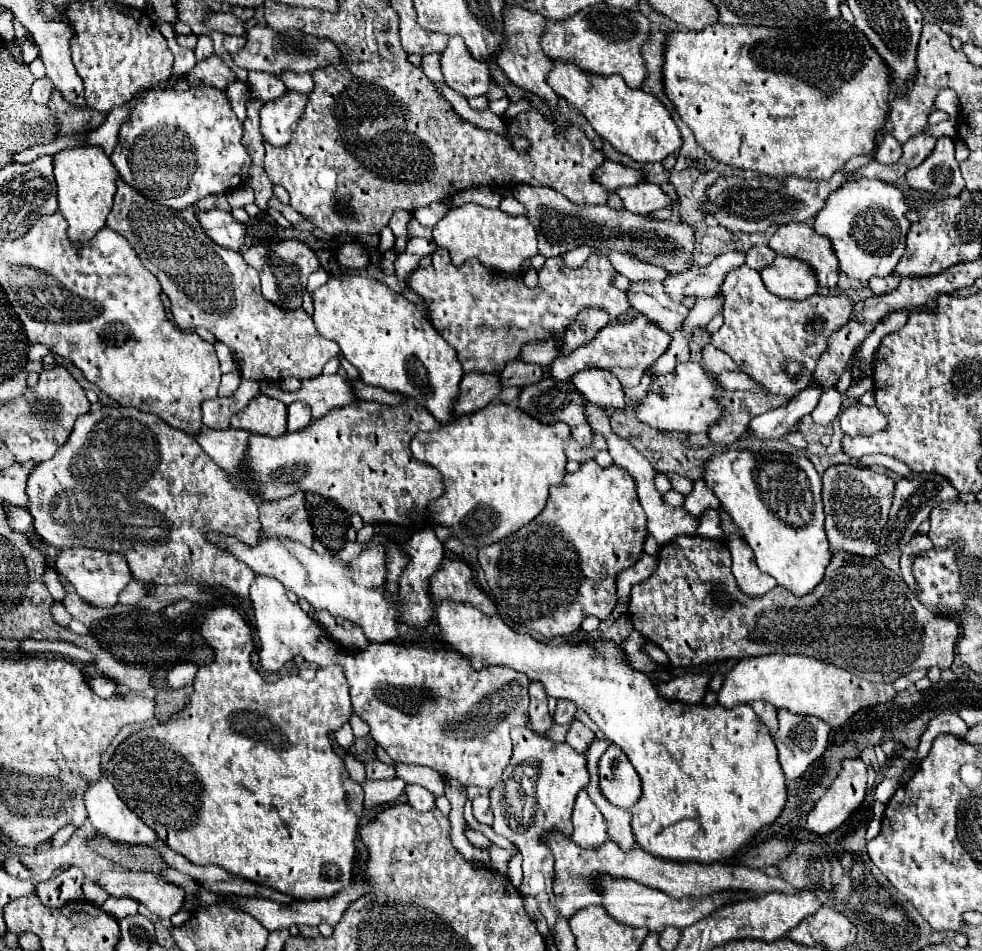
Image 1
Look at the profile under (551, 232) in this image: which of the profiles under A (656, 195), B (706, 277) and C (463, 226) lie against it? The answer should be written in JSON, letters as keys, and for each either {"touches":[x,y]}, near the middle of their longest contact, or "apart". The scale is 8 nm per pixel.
{"A":{"touches":[635,213]},"B":{"touches":[681,273]},"C":{"touches":[535,231]}}

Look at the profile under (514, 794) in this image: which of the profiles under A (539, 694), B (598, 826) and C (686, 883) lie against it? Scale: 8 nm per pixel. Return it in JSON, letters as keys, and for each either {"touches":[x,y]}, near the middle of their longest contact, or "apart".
{"A":{"touches":[536,730]},"B":{"touches":[572,810]},"C":{"touches":[553,860]}}

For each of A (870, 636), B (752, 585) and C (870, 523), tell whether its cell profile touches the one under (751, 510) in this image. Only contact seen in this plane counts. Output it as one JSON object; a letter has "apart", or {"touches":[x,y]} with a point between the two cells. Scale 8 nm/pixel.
{"A":{"touches":[815,587]},"B":{"touches":[755,561]},"C":{"touches":[824,512]}}

